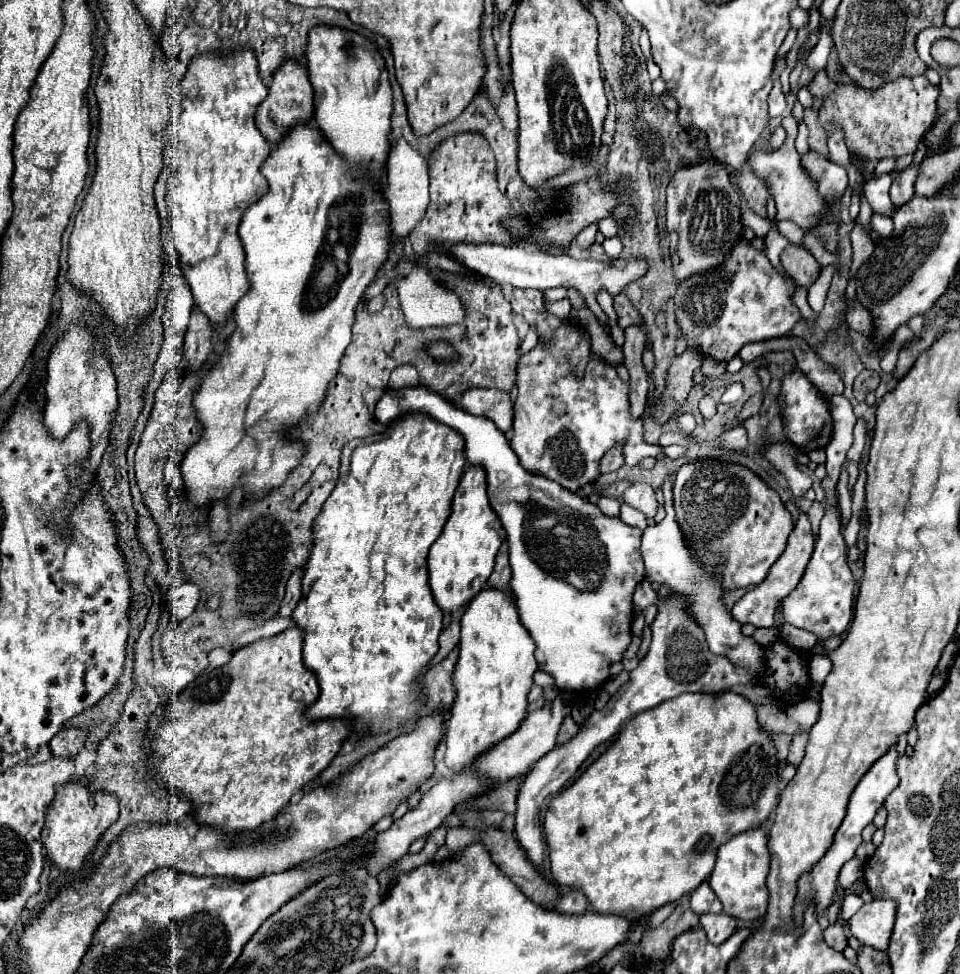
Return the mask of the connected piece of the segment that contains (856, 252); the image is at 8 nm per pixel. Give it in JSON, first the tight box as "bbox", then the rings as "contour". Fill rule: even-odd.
{"bbox":[849,223,874,279],"contour":[[[854,223],[854,227],[852,227],[850,241],[852,241],[852,265],[850,265],[849,279],[855,276],[858,267],[872,255],[872,249],[874,249],[870,231],[860,227],[858,223]]]}

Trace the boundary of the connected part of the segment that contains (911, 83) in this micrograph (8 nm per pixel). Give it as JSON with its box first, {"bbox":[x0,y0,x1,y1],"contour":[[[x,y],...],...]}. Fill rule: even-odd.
{"bbox":[818,77,940,163],"contour":[[[902,77],[886,83],[878,91],[840,83],[834,95],[824,99],[818,125],[826,131],[826,135],[842,127],[846,131],[846,145],[850,153],[864,163],[876,163],[886,157],[914,155],[920,139],[936,119],[938,95],[940,89],[930,85],[926,77]]]}

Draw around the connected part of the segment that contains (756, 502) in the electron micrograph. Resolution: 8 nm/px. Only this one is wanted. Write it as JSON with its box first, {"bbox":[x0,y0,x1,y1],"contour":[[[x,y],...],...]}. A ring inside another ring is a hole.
{"bbox":[674,461,794,591],"contour":[[[696,461],[682,465],[674,479],[674,509],[686,539],[690,539],[692,549],[700,557],[720,563],[718,579],[722,579],[724,591],[762,583],[770,567],[784,553],[788,535],[794,529],[792,515],[786,511],[776,491],[772,491],[750,469],[722,461]]]}

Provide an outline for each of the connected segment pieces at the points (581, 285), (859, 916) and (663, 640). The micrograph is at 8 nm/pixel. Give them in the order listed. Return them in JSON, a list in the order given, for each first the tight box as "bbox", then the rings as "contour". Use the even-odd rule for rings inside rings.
[{"bbox":[446,243,648,311],"contour":[[[456,243],[446,253],[452,259],[456,259],[462,267],[466,267],[470,273],[494,281],[498,285],[510,285],[514,289],[550,289],[550,287],[566,287],[576,289],[586,305],[594,311],[594,307],[600,307],[596,301],[596,295],[600,291],[608,291],[612,297],[620,295],[630,283],[638,281],[648,271],[648,261],[644,257],[626,257],[626,259],[606,259],[606,261],[578,261],[570,255],[558,255],[558,253],[546,253],[526,243],[516,245],[494,245],[494,243],[482,243],[470,247],[470,243]]]},{"bbox":[848,899,896,951],"contour":[[[872,899],[862,905],[862,909],[848,921],[852,937],[856,937],[862,945],[874,947],[878,951],[886,951],[894,927],[896,903],[890,899]]]},{"bbox":[514,583,752,869],"contour":[[[640,583],[633,595],[633,610],[642,611],[652,603],[658,605],[658,617],[650,625],[652,627],[652,645],[646,653],[646,657],[640,661],[640,665],[630,673],[630,681],[620,687],[616,695],[610,697],[608,705],[602,711],[592,711],[592,715],[586,719],[586,723],[580,727],[578,735],[564,743],[554,747],[550,753],[546,753],[524,777],[520,791],[518,791],[518,809],[516,809],[516,825],[514,833],[518,837],[520,847],[526,851],[526,859],[536,867],[542,869],[544,865],[544,853],[546,845],[542,841],[542,827],[540,827],[540,809],[546,801],[546,797],[558,793],[562,785],[576,773],[576,769],[582,765],[582,761],[590,755],[590,751],[614,737],[620,727],[640,711],[652,709],[660,705],[662,701],[674,699],[682,693],[716,693],[722,689],[730,689],[734,685],[744,685],[752,681],[752,675],[730,663],[730,659],[722,655],[710,653],[704,631],[696,625],[694,619],[690,619],[690,613],[686,609],[686,601],[678,597],[664,597],[658,601],[654,589],[650,583]]]}]

